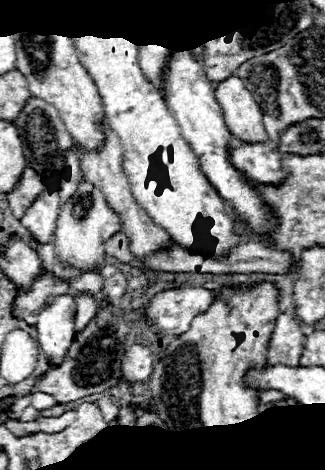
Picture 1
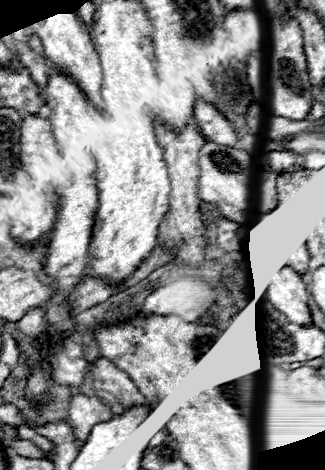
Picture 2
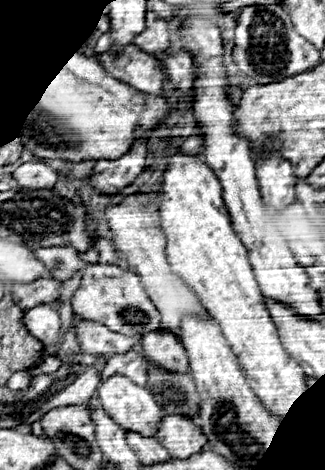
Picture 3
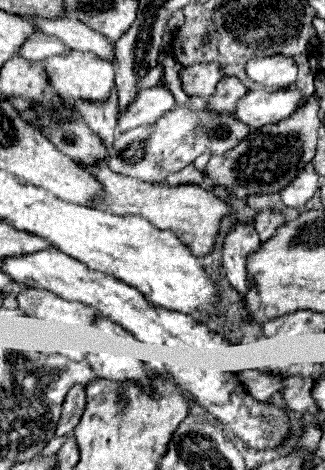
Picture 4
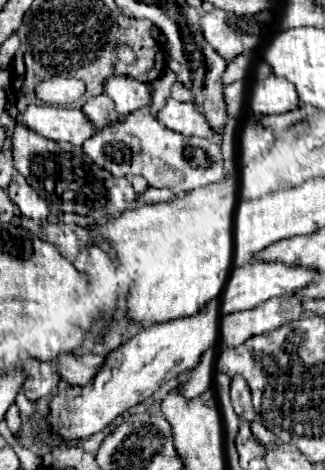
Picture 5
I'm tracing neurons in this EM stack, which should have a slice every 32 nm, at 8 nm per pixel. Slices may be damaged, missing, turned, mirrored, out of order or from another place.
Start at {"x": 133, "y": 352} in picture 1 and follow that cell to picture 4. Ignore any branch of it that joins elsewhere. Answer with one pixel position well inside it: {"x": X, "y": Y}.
{"x": 301, "y": 191}

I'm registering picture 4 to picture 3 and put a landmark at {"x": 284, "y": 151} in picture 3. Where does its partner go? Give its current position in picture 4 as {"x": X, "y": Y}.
{"x": 123, "y": 382}

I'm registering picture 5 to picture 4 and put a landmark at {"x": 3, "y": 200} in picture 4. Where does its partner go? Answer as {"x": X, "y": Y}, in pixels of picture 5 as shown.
{"x": 319, "y": 205}

